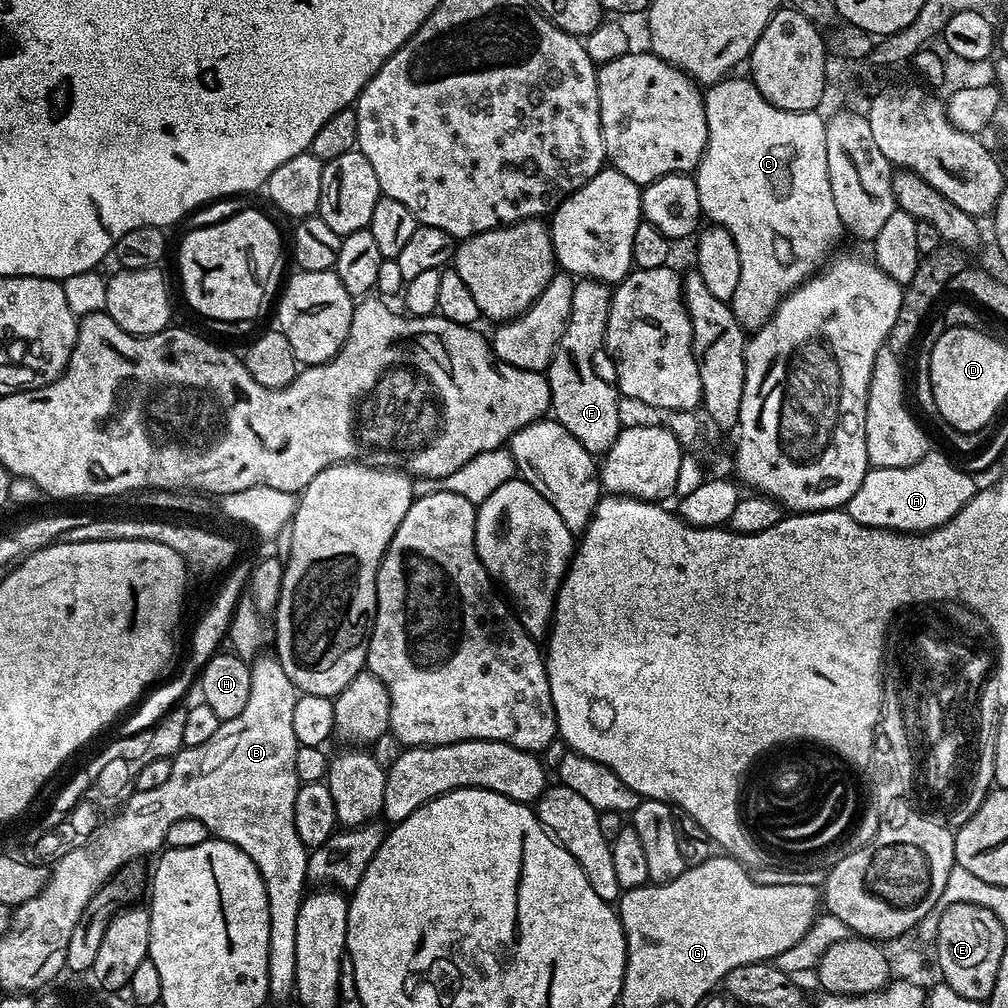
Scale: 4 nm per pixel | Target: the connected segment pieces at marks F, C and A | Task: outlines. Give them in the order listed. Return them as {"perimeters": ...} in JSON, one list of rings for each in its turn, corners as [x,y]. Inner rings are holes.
{"perimeters":[[[[580,278],[575,281],[574,298],[570,298],[570,318],[546,369],[552,399],[551,415],[593,454],[608,452],[622,427],[622,397],[611,379],[600,377],[595,364],[596,355],[604,348],[612,293],[613,289],[600,280]]],[[[732,74],[727,78],[711,85],[704,92],[704,105],[706,106],[706,130],[708,131],[708,141],[706,150],[700,159],[700,165],[696,167],[694,179],[698,186],[698,198],[700,199],[700,210],[705,217],[709,216],[712,224],[721,224],[734,238],[734,246],[738,246],[738,259],[742,262],[742,275],[738,278],[738,290],[734,290],[734,298],[730,301],[734,318],[746,330],[761,328],[774,314],[774,310],[784,300],[789,292],[793,292],[798,285],[803,284],[812,276],[815,276],[826,261],[833,255],[832,247],[836,244],[836,239],[842,233],[842,225],[838,218],[838,206],[834,206],[834,193],[830,191],[830,174],[826,166],[826,120],[819,111],[815,112],[791,112],[782,110],[762,96],[758,86],[752,84],[751,79],[744,80],[740,74]]],[[[929,450],[918,462],[905,468],[869,467],[862,486],[846,510],[854,522],[867,528],[885,528],[895,532],[929,532],[954,518],[978,490],[977,477],[960,464],[951,464],[942,453]]]]}

